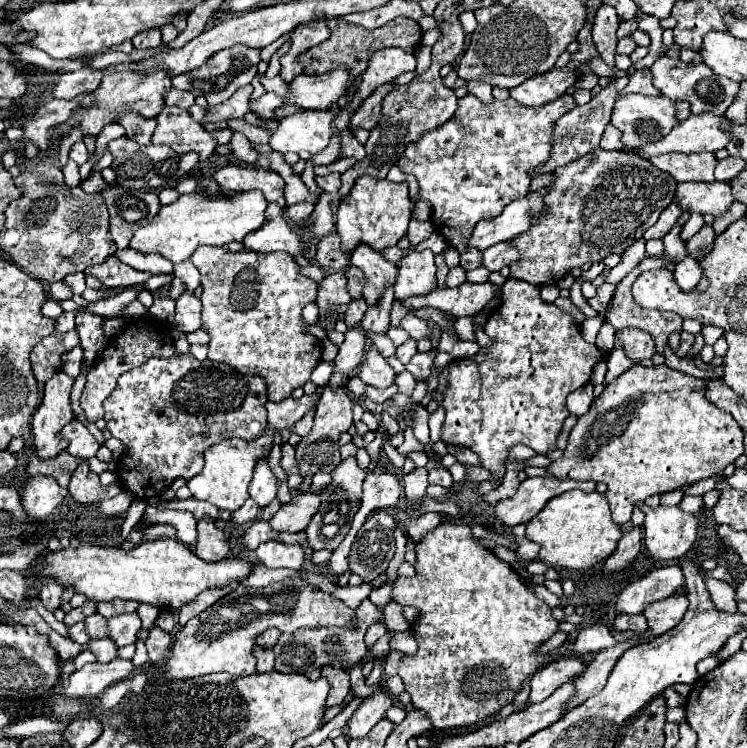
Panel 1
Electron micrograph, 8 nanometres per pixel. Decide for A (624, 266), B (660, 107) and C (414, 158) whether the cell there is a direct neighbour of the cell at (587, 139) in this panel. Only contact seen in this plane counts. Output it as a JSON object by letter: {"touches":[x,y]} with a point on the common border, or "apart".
{"A":"apart","B":{"touches":[612,107]},"C":{"touches":[546,160]}}

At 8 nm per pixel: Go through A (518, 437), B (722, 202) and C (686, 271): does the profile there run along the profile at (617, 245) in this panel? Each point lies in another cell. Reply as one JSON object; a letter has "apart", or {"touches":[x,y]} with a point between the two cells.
{"A":{"touches":[525,281]},"B":{"touches":[675,191]},"C":"apart"}

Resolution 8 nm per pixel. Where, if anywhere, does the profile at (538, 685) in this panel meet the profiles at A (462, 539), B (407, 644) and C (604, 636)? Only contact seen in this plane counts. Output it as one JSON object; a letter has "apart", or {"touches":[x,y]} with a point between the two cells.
{"A":{"touches":[539,670]},"B":"apart","C":{"touches":[577,655]}}

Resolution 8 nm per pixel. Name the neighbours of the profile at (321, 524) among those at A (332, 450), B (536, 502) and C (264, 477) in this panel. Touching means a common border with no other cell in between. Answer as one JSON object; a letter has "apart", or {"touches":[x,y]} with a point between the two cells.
{"A":{"touches":[335,465]},"B":"apart","C":"apart"}

